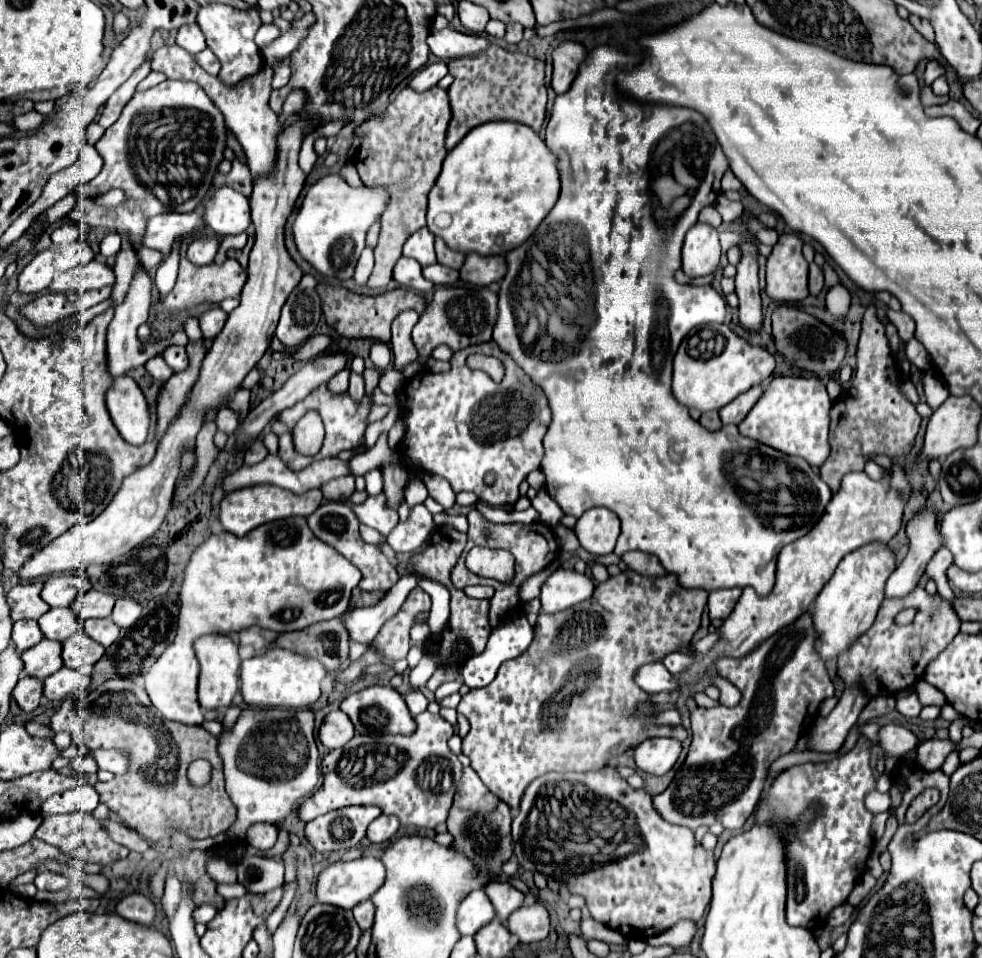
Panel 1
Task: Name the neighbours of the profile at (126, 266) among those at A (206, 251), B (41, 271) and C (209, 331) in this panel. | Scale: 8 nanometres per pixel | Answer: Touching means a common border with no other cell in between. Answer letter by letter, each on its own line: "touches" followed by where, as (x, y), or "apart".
A: apart
B: apart
C: apart

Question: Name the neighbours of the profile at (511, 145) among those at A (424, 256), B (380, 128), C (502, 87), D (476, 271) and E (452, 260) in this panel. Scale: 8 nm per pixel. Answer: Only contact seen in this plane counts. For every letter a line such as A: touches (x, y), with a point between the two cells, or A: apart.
A: touches (431, 231)
B: touches (432, 187)
C: touches (490, 121)
D: touches (483, 254)
E: touches (448, 245)

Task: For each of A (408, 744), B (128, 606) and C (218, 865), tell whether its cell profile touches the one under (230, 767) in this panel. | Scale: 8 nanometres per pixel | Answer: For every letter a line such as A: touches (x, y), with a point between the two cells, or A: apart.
A: touches (318, 787)
B: apart
C: apart

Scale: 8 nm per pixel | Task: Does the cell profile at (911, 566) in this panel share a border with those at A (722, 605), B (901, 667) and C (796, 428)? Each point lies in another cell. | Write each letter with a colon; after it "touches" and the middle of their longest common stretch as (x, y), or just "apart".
A: apart
B: touches (901, 598)
C: apart

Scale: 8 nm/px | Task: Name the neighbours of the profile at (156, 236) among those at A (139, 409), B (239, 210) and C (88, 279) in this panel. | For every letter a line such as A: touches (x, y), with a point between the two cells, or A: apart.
A: apart
B: touches (202, 217)
C: apart

